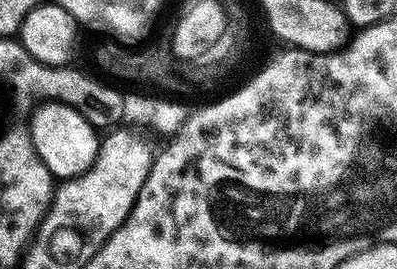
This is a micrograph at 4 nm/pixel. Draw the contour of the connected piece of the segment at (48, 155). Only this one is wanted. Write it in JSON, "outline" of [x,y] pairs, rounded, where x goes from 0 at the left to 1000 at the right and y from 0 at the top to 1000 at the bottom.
{"outline":[[[116,375],[83,405],[76,439],[81,528],[134,662],[169,665],[207,651],[249,576],[254,498],[242,498],[239,472],[212,435],[219,431],[204,409],[151,375]]]}

